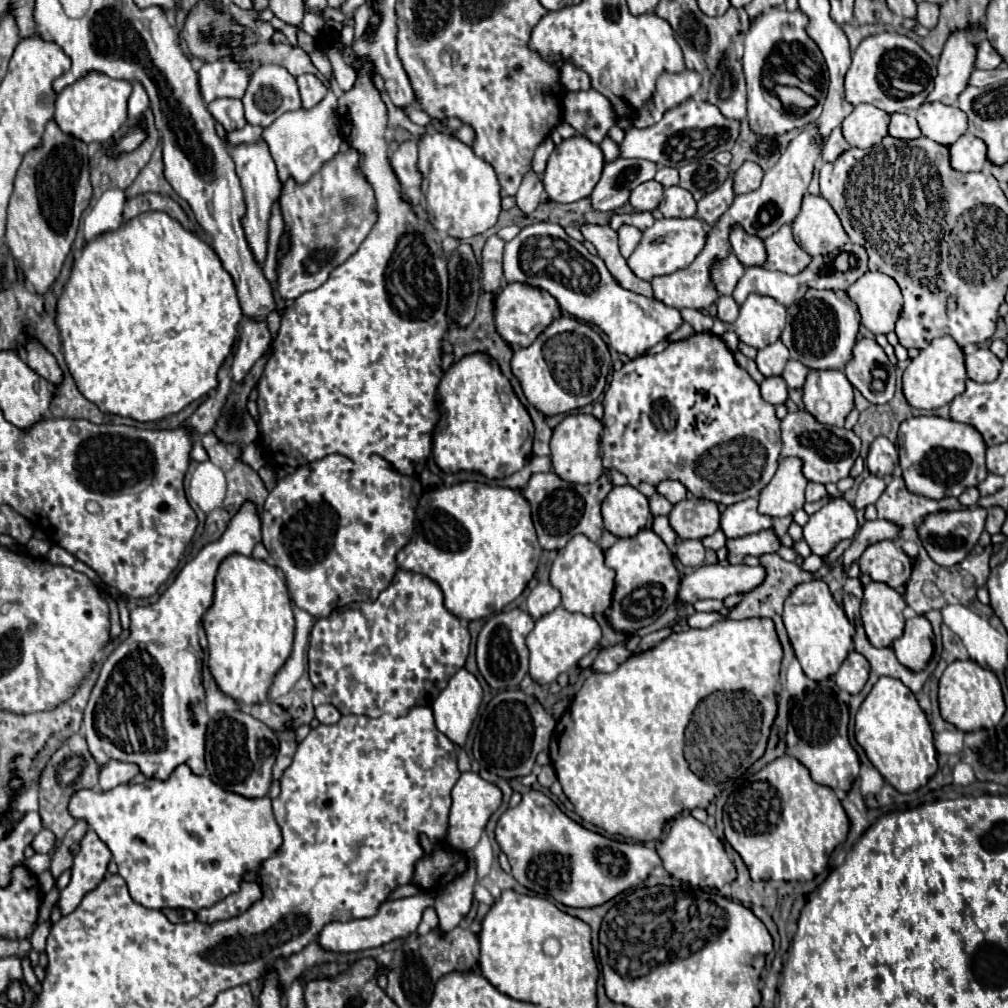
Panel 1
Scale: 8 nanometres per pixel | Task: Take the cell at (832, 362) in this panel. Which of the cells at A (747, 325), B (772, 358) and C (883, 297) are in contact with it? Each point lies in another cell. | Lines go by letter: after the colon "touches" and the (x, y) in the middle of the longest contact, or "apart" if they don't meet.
A: touches (784, 323)
B: touches (786, 347)
C: touches (855, 306)

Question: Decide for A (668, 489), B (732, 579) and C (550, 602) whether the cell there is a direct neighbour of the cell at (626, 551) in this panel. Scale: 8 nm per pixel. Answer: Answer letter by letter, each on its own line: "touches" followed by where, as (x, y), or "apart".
A: apart
B: touches (678, 588)
C: apart

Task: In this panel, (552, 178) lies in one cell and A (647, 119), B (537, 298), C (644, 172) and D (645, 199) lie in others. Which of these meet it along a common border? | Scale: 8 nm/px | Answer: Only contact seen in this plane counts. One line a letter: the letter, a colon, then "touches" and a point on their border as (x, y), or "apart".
A: apart
B: apart
C: touches (597, 181)
D: apart

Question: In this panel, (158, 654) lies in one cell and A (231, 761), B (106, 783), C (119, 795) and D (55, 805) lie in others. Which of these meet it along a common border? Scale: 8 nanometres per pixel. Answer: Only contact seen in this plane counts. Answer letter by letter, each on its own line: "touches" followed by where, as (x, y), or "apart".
A: touches (204, 746)
B: touches (123, 762)
C: touches (174, 768)
D: touches (88, 750)

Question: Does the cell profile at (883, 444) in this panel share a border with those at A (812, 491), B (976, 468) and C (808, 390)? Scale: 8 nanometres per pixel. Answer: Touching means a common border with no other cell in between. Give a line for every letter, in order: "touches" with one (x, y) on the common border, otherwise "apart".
A: apart
B: touches (898, 456)
C: apart

